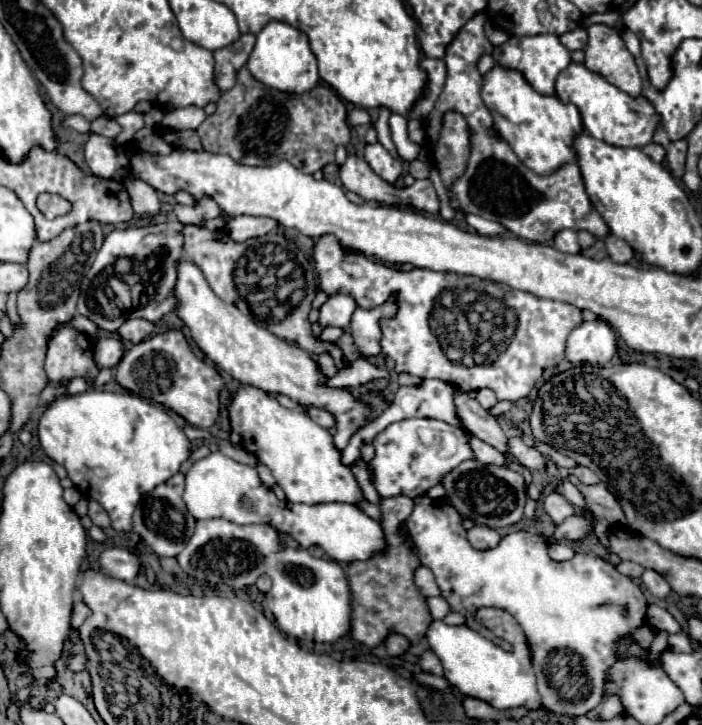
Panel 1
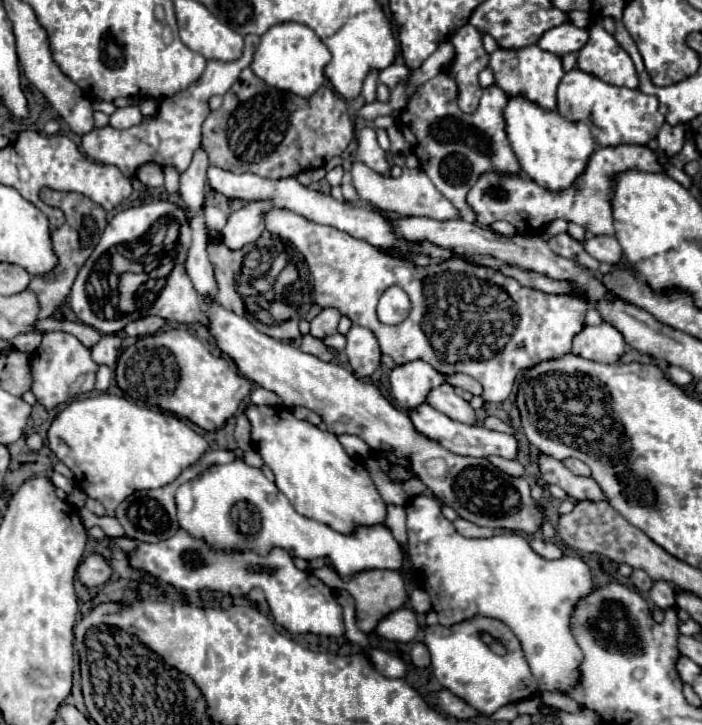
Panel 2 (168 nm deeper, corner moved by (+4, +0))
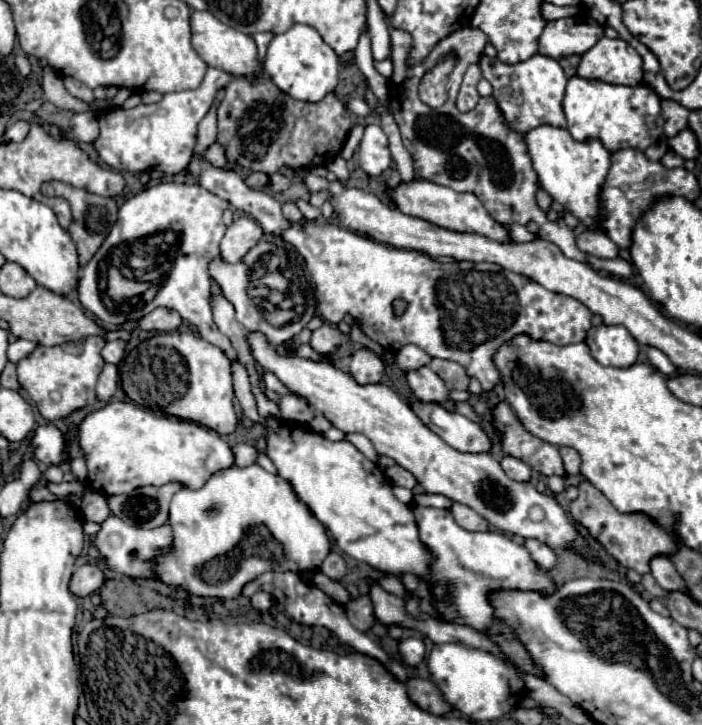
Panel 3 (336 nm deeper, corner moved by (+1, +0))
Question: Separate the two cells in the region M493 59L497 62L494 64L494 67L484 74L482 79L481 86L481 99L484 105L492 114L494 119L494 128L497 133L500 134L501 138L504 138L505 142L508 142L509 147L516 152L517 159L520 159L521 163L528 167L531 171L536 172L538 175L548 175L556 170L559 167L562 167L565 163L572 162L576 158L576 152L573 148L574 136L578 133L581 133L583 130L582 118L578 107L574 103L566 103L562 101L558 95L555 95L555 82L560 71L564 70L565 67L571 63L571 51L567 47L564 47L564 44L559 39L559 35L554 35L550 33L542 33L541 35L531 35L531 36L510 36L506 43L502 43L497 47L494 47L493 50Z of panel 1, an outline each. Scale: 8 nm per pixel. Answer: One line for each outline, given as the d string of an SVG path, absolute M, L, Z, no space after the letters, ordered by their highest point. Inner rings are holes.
M542 33L531 36L510 36L493 50L493 59L509 69L517 69L524 79L542 95L555 94L555 82L560 71L571 63L571 51L559 39L559 35Z
M498 62L483 76L481 99L492 114L497 133L516 152L517 159L531 171L548 175L575 160L573 140L576 134L582 132L583 124L574 103L566 103L555 94L538 93L520 71L504 67Z

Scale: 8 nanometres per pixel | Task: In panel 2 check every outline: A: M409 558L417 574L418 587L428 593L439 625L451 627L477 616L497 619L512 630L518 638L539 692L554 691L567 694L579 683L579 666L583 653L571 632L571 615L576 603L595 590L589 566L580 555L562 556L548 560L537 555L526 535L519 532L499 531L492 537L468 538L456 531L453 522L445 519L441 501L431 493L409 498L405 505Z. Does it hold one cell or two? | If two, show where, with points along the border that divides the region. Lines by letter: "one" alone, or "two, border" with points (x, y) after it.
A: one

